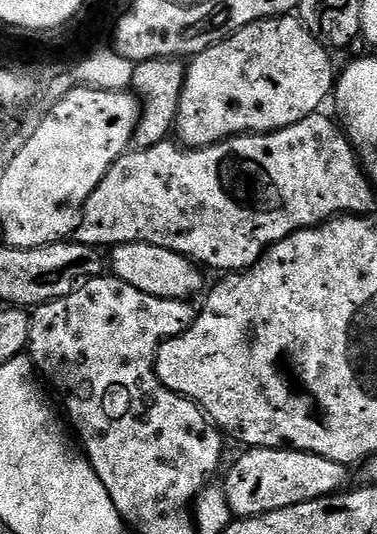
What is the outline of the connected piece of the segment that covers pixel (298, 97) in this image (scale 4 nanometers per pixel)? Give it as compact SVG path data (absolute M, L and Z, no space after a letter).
M300 17L264 18L262 22L247 24L247 28L215 43L188 63L183 96L179 100L176 141L186 148L214 146L238 134L269 134L307 120L334 93L335 69L329 58L332 58L330 51L311 36Z

